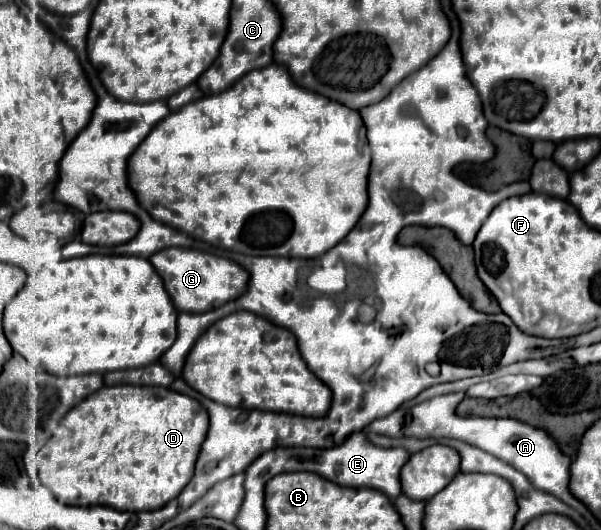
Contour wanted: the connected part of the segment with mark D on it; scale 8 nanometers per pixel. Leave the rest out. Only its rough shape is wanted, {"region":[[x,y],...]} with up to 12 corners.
{"region":[[101,387],[41,449],[61,503],[153,511],[191,481],[205,407]]}

